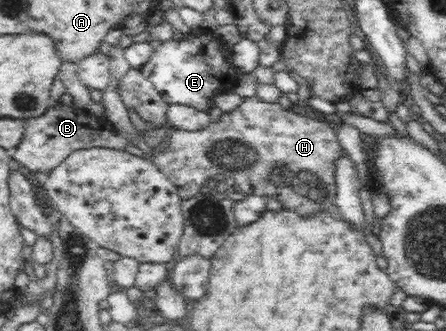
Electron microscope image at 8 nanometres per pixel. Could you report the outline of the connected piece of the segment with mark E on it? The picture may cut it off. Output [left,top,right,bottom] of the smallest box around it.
[139,30,238,111]

